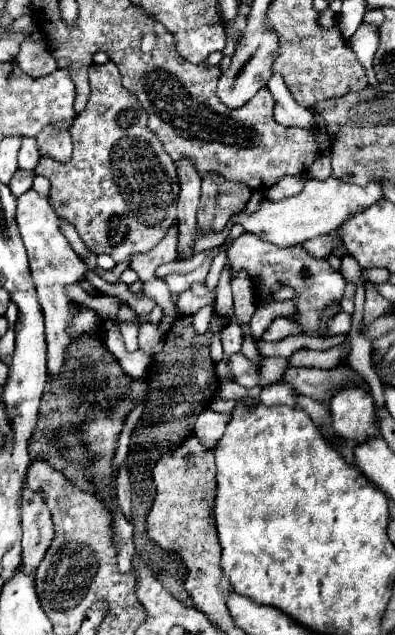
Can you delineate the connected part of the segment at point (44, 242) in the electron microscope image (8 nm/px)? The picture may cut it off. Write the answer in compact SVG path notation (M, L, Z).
M34 189L22 193L18 197L16 209L16 223L28 253L32 279L36 285L38 301L46 317L46 343L48 343L48 371L50 375L58 375L64 363L64 349L66 345L84 333L94 333L98 327L98 315L88 307L76 307L76 301L64 293L64 285L78 283L86 275L86 267L82 265L80 257L70 247L68 239L60 231L60 219L50 203L48 197L42 197Z

